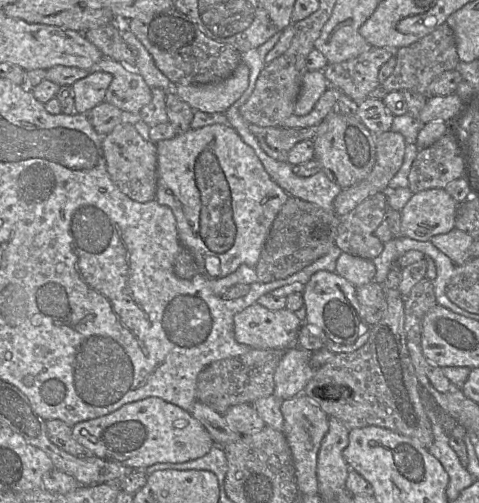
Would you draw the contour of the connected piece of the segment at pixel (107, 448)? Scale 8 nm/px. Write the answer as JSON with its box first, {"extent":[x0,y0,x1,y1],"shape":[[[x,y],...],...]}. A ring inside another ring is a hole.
{"extent":[72,397,214,469],"shape":[[[158,397],[124,404],[117,410],[72,426],[74,439],[89,454],[134,469],[157,463],[183,463],[206,455],[214,441],[187,410]]]}

